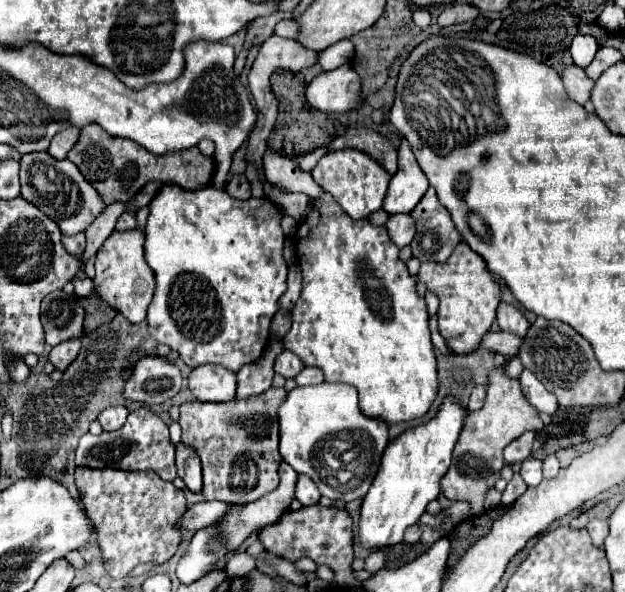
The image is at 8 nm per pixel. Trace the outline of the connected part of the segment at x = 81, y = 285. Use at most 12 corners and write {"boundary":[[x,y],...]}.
{"boundary":[[82,270],[74,276],[74,294],[88,298],[94,282]]}

